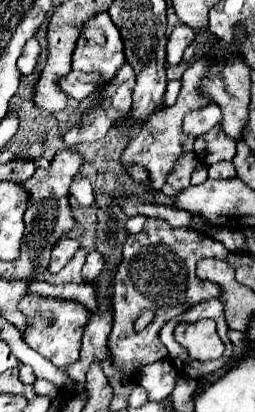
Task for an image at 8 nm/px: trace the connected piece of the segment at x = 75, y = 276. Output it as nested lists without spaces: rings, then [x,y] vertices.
[[[79,249],[77,255],[65,265],[65,269],[61,269],[55,275],[49,273],[49,271],[45,271],[43,275],[37,275],[35,279],[41,279],[41,281],[53,283],[53,285],[57,285],[57,283],[83,283],[83,279],[81,279],[81,267],[85,263],[85,257],[87,257],[87,251]]]

